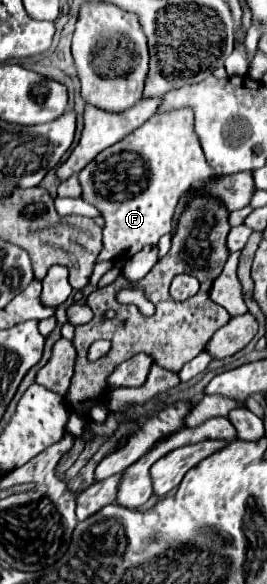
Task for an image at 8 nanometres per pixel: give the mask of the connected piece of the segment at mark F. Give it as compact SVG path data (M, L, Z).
M187 108L171 110L167 114L155 114L121 142L103 150L91 164L79 172L79 182L83 186L83 200L91 202L103 212L103 248L97 256L101 260L127 260L137 254L143 246L153 246L163 234L173 230L173 214L179 198L195 184L213 176L211 166L205 160L203 148L193 128L193 114Z

